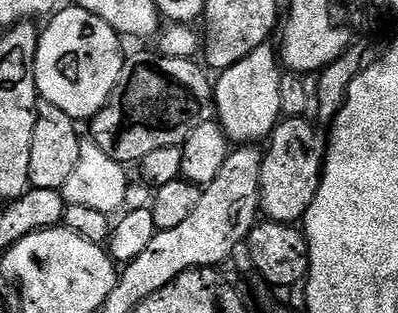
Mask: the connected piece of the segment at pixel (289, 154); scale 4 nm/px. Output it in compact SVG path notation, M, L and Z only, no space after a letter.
M308 116L285 117L278 121L267 138L267 146L261 161L261 213L268 220L278 221L284 225L292 225L304 218L305 212L311 207L315 195L321 186L321 174L325 167L327 141L315 126L309 122Z

